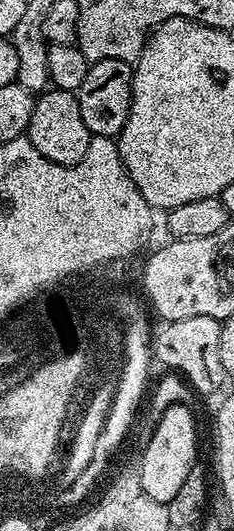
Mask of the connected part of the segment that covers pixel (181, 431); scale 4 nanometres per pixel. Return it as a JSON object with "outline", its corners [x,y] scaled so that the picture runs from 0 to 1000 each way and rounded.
{"outline":[[[769,755],[739,757],[684,782],[632,836],[615,842],[615,859],[598,864],[590,900],[624,936],[658,936],[658,944],[718,949],[761,936],[761,921],[778,921],[795,898],[842,878],[838,872],[838,789],[821,774]]]}

